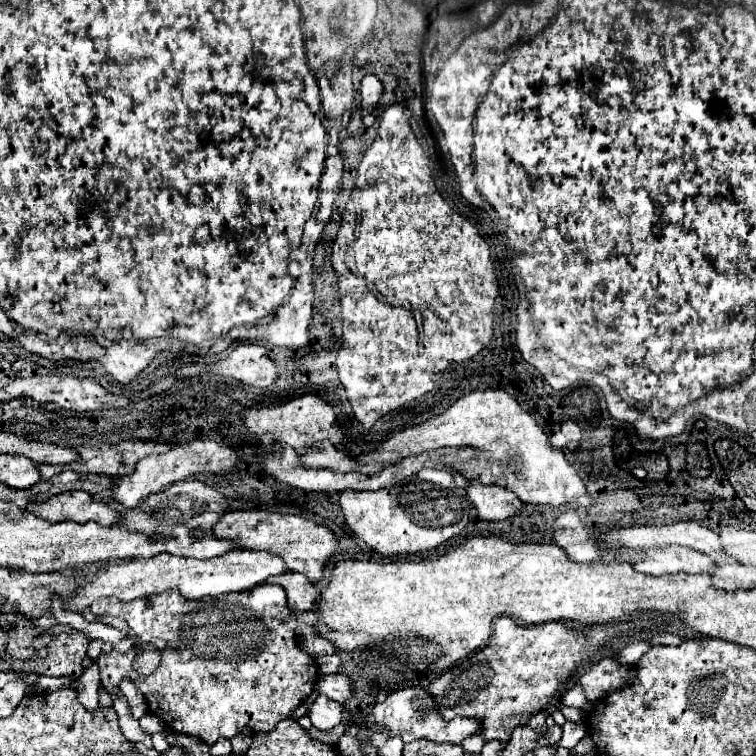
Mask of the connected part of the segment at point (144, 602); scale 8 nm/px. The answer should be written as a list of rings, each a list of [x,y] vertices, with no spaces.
[[[259,585],[251,591],[217,595],[215,599],[207,597],[199,601],[183,599],[177,589],[163,591],[159,595],[145,595],[129,603],[107,597],[95,601],[89,611],[93,615],[117,617],[125,621],[139,645],[151,643],[161,653],[161,663],[151,675],[135,673],[135,649],[127,653],[101,653],[97,661],[101,685],[113,695],[123,679],[133,679],[137,691],[147,701],[149,713],[157,715],[167,731],[199,737],[207,745],[215,745],[219,737],[231,739],[241,729],[249,729],[253,733],[267,733],[275,729],[279,721],[289,719],[291,713],[313,693],[319,679],[315,659],[307,655],[295,639],[297,619],[295,613],[289,611],[287,595],[279,585]]]

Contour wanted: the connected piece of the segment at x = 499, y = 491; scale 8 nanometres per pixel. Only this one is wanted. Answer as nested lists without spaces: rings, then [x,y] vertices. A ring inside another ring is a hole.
[[[471,481],[467,493],[475,509],[479,511],[479,517],[485,521],[505,521],[509,517],[519,515],[525,507],[513,491],[507,491],[505,487],[497,487],[497,485],[485,487],[477,481]]]

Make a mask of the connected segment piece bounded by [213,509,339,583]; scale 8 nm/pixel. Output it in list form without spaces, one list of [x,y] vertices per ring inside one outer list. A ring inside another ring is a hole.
[[[265,509],[223,513],[219,523],[215,523],[213,535],[219,539],[231,539],[233,543],[239,543],[241,549],[271,551],[273,555],[283,557],[291,573],[303,573],[311,583],[317,583],[323,577],[323,567],[339,541],[325,525],[317,525],[299,515],[279,515]]]

